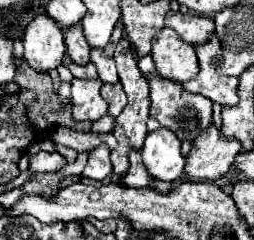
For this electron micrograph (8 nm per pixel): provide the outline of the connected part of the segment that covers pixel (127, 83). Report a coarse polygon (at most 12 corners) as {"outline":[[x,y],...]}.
{"outline":[[132,43],[114,51],[128,105],[116,117],[114,173],[124,177],[128,153],[148,135],[148,83]]}

